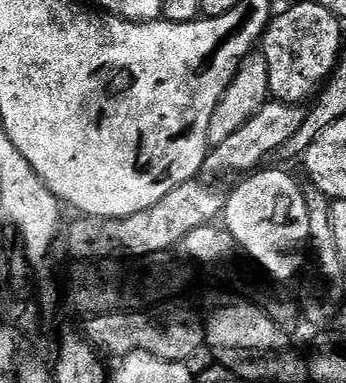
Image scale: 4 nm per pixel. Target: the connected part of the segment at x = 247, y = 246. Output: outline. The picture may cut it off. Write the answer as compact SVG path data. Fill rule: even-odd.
M258 169L241 180L245 182L239 183L233 191L231 189L228 191L225 199L223 225L231 232L231 236L235 236L235 240L241 245L246 255L264 273L266 270L271 277L278 278L281 282L289 282L293 277L296 279L302 273L303 254L301 258L301 249L306 249L309 241L309 213L305 203L305 190L297 187L297 182L291 175L284 174L281 170L269 169Z

